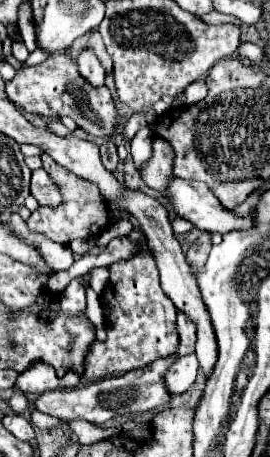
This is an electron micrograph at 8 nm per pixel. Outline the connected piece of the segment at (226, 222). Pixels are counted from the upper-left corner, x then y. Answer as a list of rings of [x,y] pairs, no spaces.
[[[173,177],[163,193],[163,199],[171,205],[171,209],[175,211],[177,217],[187,219],[191,225],[195,225],[201,231],[207,233],[229,233],[233,229],[247,229],[251,227],[251,219],[249,217],[235,217],[231,211],[225,211],[221,207],[221,203],[217,203],[217,197],[213,195],[213,191],[209,191],[209,187],[201,181],[185,181],[179,177]]]

